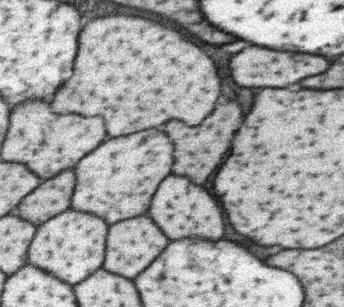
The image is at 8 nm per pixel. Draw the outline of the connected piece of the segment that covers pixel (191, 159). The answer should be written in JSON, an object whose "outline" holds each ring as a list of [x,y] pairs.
{"outline":[[[170,120],[170,124],[162,124],[160,130],[170,132],[170,140],[174,140],[174,144],[178,144],[178,164],[174,164],[174,174],[190,176],[190,180],[194,184],[204,184],[206,178],[222,164],[222,158],[230,150],[230,138],[236,132],[236,130],[216,132],[214,126],[206,126],[204,122],[200,126],[188,127],[180,120]]]}

